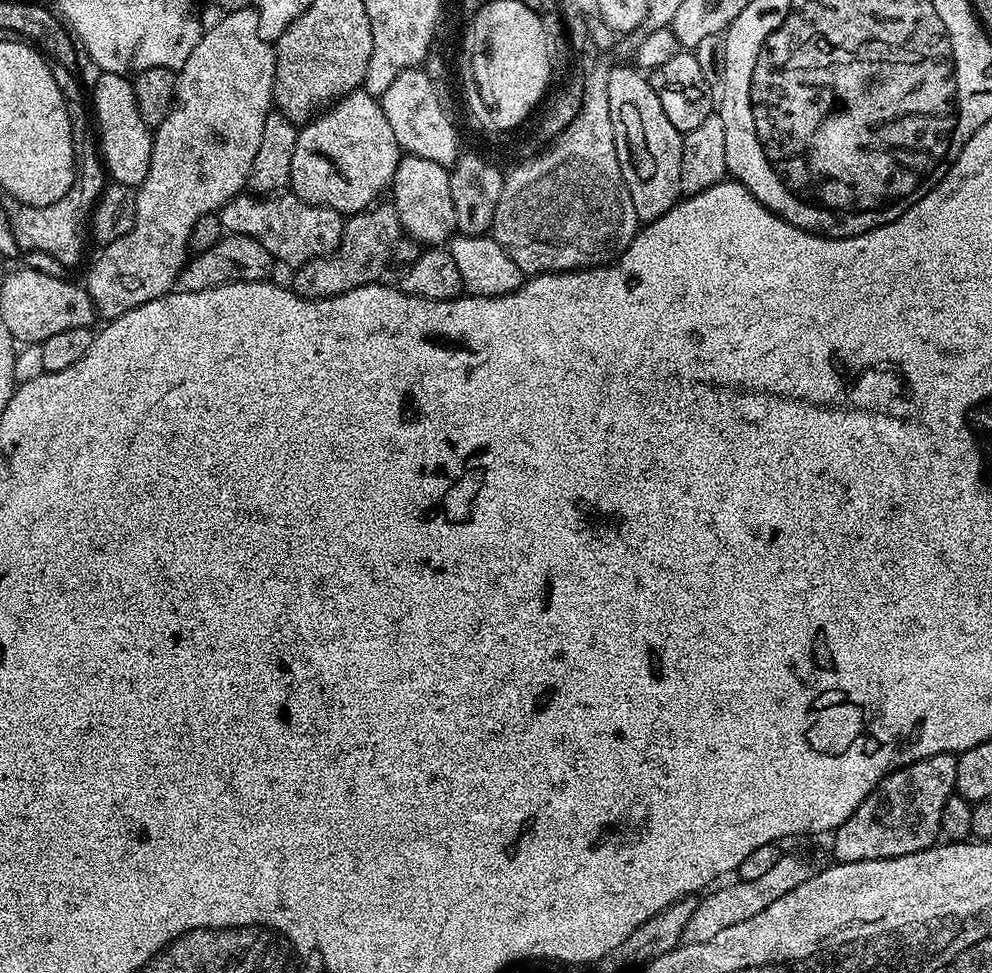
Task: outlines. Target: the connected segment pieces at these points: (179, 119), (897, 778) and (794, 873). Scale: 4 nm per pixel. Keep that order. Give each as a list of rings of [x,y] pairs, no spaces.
[[[253,8],[224,12],[221,20],[200,37],[190,58],[178,69],[176,103],[167,118],[154,129],[150,170],[136,189],[136,221],[122,238],[103,245],[100,257],[88,272],[86,287],[97,313],[105,321],[142,306],[177,287],[180,271],[190,259],[188,239],[198,218],[219,213],[224,203],[248,188],[250,166],[262,143],[266,118],[273,111],[276,50],[258,34],[258,14]]]
[[[951,752],[922,758],[892,772],[838,826],[832,840],[833,861],[862,862],[898,858],[933,847],[941,839],[942,805],[954,794],[957,757]]]
[[[782,854],[767,874],[761,874],[753,880],[737,879],[736,884],[728,884],[725,888],[717,887],[712,890],[717,890],[717,892],[709,891],[703,897],[705,900],[701,899],[697,903],[694,914],[690,914],[684,927],[683,943],[710,942],[710,938],[722,934],[722,930],[726,930],[729,926],[738,926],[738,922],[746,922],[746,918],[754,918],[754,914],[762,914],[762,910],[766,910],[766,906],[778,902],[778,898],[782,898],[782,894],[790,894],[790,890],[798,890],[798,886],[802,886],[802,882],[806,882],[812,875],[814,875],[814,867],[812,868],[810,861],[803,860],[800,856]]]

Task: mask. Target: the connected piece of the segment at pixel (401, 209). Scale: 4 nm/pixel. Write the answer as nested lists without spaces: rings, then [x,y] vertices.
[[[404,154],[398,162],[390,196],[396,199],[394,207],[400,219],[401,229],[421,246],[447,245],[456,232],[448,173],[449,169],[438,166],[438,162],[430,162],[430,158]]]

